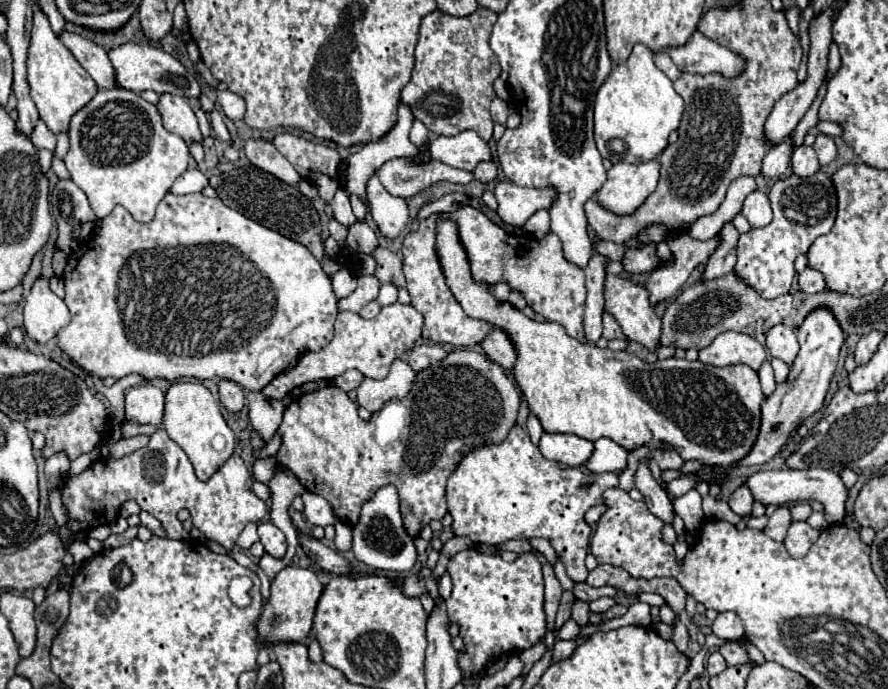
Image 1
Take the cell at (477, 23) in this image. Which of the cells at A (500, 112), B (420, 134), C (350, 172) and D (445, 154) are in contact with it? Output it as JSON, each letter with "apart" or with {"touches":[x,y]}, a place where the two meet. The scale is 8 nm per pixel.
{"A":{"touches":[490,112]},"B":{"touches":[425,126]},"C":{"touches":[409,108]},"D":{"touches":[463,130]}}

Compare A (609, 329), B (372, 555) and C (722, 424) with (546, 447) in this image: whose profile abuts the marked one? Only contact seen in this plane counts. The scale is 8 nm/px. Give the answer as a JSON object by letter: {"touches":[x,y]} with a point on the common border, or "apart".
{"A":"apart","B":"apart","C":{"touches":[571,434]}}

